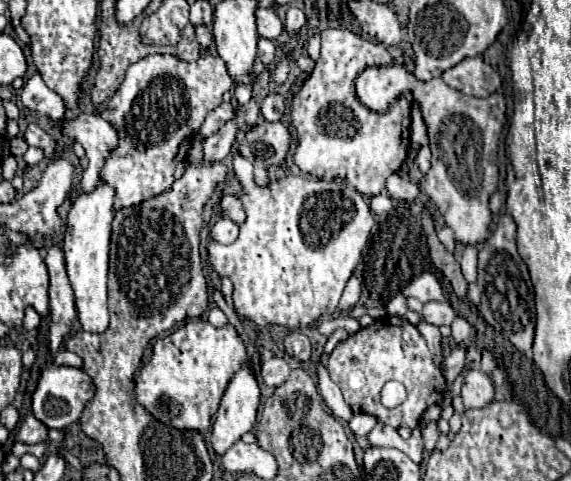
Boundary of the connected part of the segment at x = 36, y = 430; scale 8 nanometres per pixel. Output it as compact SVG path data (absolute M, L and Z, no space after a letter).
M32 414L24 418L16 436L16 440L22 444L38 444L38 442L46 442L46 438L48 438L48 428L40 420L36 420Z

